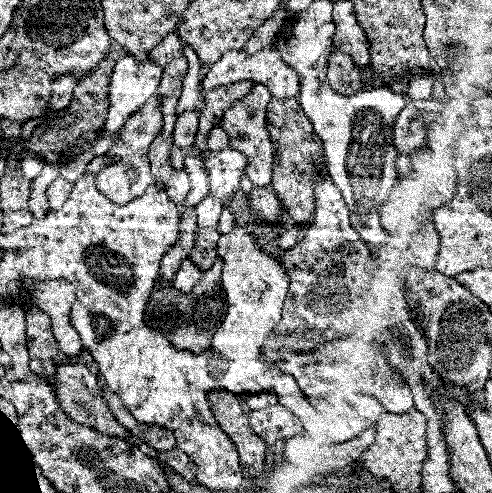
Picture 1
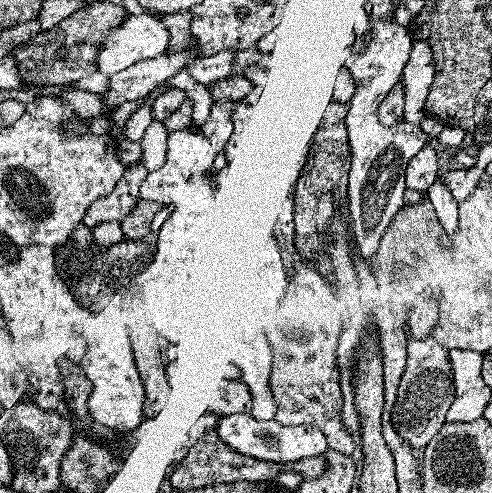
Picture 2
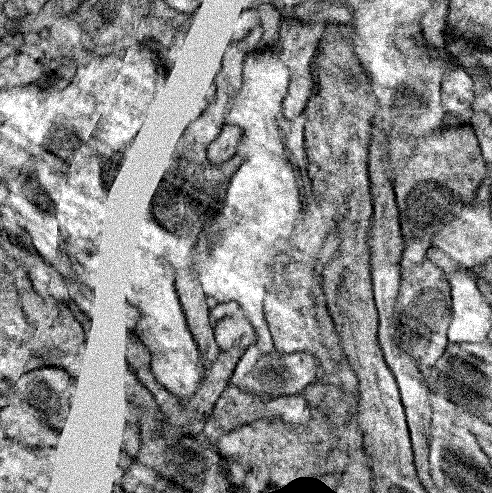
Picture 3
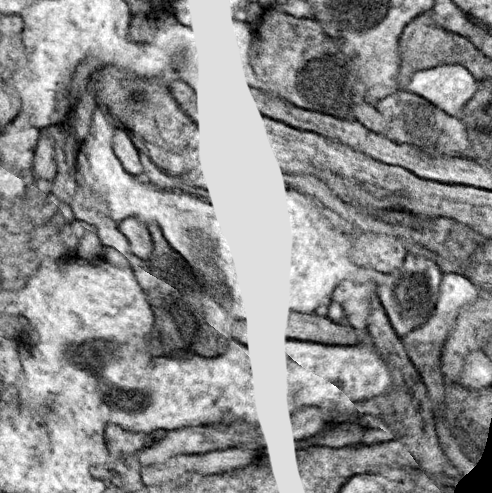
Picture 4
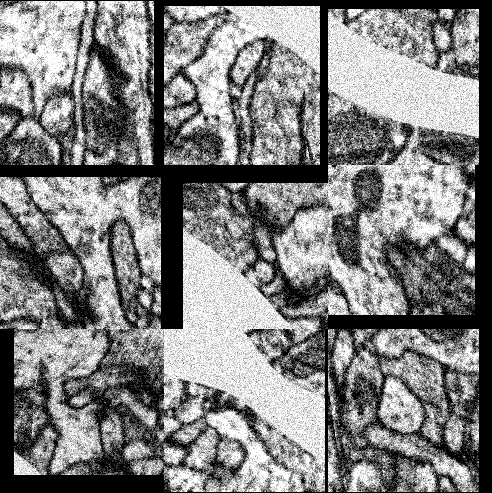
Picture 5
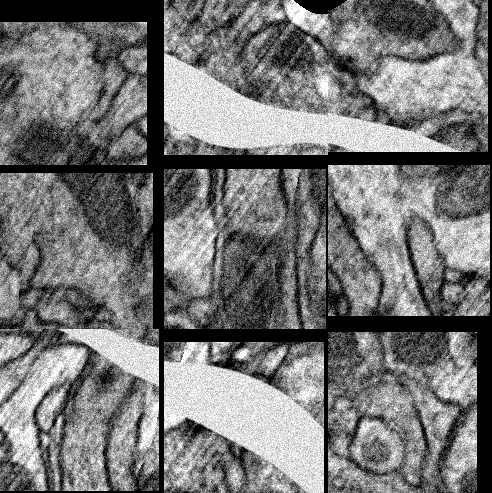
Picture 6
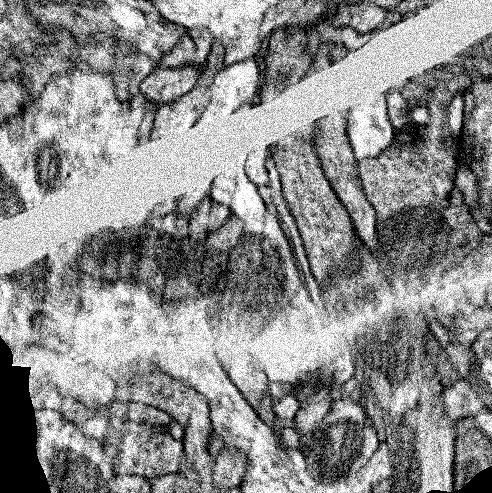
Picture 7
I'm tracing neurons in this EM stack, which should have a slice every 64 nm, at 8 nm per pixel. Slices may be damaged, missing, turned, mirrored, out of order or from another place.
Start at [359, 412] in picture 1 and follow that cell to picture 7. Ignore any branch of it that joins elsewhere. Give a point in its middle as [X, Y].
[341, 447]

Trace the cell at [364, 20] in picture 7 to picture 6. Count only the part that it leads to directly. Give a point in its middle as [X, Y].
[60, 312]

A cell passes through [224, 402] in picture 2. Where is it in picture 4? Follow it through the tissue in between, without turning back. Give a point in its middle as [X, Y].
[356, 297]

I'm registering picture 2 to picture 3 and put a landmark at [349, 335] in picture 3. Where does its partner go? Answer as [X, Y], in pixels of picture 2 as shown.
[357, 412]

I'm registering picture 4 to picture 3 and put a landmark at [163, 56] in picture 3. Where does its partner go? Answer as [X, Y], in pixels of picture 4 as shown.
[84, 253]

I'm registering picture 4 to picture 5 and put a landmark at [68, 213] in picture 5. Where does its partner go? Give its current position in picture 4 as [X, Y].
[221, 399]

